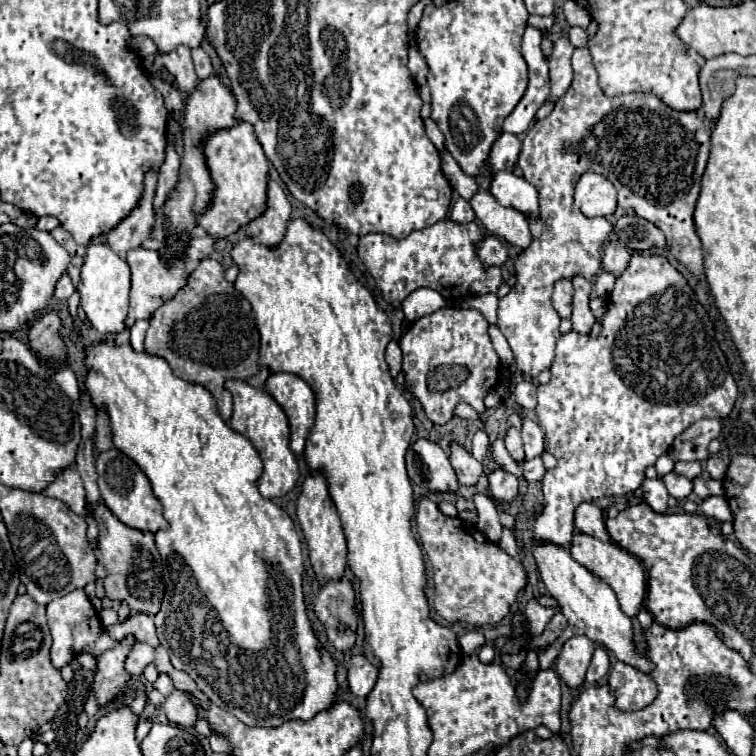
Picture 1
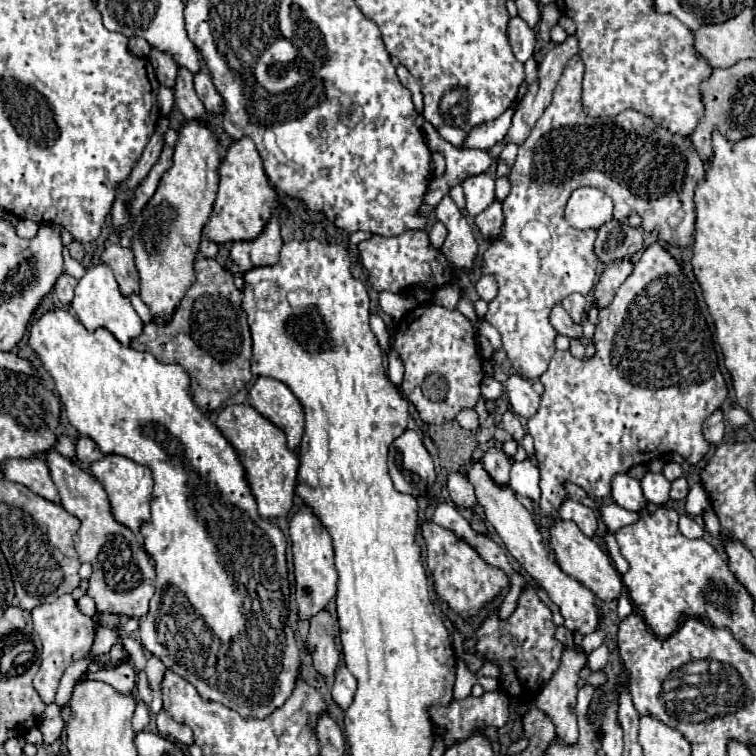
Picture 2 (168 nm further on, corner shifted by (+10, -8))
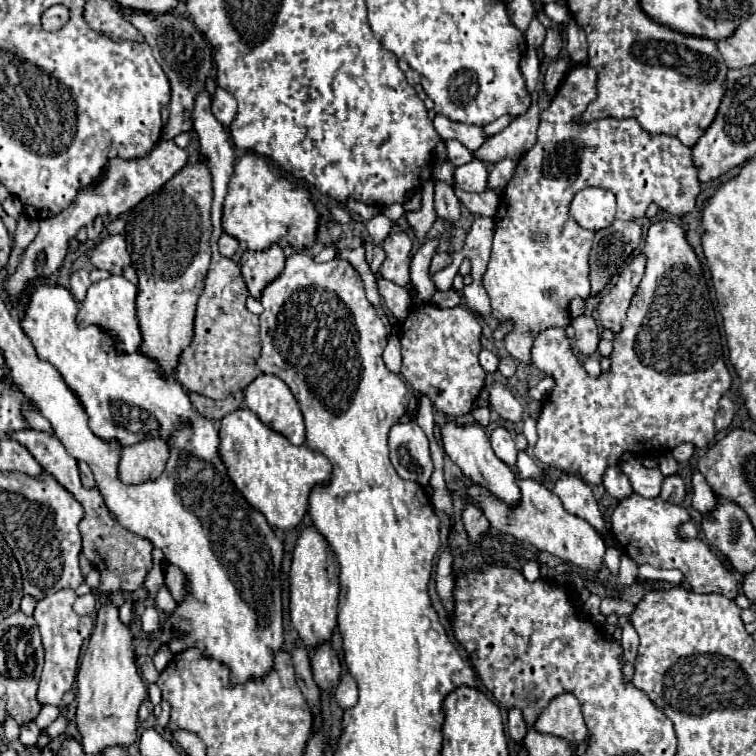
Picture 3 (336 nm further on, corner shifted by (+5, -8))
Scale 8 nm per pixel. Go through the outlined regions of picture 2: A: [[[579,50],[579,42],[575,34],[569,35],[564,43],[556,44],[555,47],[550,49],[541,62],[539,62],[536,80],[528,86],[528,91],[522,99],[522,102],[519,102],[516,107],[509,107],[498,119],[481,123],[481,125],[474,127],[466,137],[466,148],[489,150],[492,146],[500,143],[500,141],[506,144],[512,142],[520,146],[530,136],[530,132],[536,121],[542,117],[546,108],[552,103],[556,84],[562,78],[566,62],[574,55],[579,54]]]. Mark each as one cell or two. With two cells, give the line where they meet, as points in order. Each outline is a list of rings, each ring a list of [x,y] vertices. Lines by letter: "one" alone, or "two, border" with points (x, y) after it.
A: two, border (516, 107), (510, 124), (503, 141)

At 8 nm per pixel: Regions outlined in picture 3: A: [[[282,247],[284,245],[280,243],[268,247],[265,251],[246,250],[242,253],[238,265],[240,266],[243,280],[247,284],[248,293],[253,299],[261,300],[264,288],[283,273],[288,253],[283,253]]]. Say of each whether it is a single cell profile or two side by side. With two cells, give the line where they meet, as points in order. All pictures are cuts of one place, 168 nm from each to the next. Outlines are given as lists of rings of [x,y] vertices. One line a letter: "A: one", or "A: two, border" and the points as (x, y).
A: one

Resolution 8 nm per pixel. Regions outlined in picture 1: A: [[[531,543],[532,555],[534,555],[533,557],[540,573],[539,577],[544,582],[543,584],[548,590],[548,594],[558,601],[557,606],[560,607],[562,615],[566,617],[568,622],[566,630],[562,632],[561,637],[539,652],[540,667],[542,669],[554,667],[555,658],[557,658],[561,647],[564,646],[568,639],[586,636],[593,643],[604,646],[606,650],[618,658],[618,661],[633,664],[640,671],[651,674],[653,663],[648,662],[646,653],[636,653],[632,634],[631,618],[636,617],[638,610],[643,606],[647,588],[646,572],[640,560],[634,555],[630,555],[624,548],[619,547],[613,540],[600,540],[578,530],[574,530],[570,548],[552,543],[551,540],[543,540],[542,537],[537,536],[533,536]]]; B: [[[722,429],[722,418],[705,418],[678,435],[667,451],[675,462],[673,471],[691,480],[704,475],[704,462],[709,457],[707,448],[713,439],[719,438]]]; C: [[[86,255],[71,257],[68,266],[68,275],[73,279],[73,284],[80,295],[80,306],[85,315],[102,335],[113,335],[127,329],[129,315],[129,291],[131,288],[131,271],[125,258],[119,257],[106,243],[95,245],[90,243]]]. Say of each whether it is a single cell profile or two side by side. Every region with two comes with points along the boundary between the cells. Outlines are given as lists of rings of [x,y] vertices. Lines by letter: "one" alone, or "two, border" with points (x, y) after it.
A: two, border (569, 548), (569, 553), (576, 561), (597, 574), (614, 592), (619, 608), (630, 618)
B: two, border (675, 462), (700, 460), (703, 463)
C: two, border (85, 256), (79, 271), (78, 282), (75, 284)

